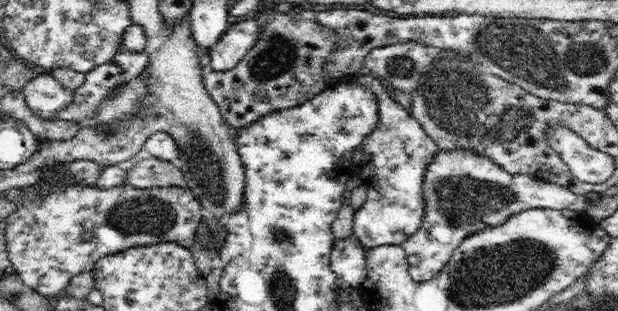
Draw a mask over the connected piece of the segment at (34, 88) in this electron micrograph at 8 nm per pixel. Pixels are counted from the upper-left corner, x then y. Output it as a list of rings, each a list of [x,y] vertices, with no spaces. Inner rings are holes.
[[[50,71],[34,76],[21,92],[32,113],[48,120],[56,119],[74,96],[74,92],[64,88]]]

